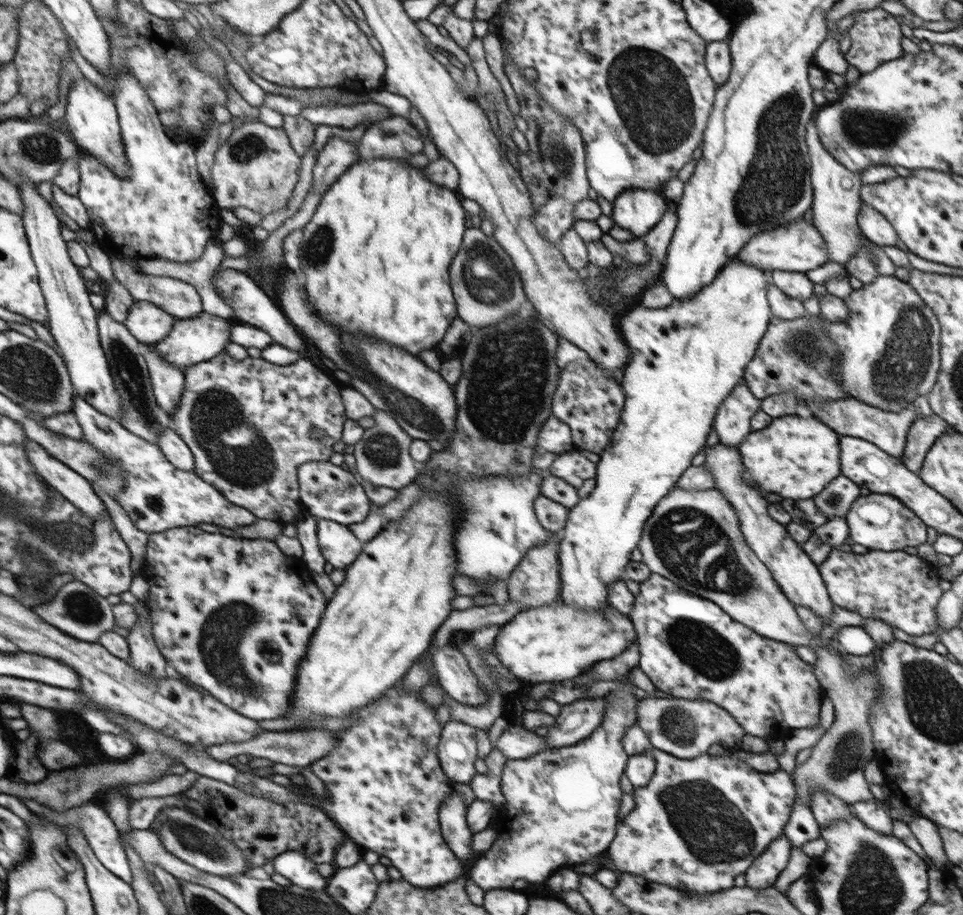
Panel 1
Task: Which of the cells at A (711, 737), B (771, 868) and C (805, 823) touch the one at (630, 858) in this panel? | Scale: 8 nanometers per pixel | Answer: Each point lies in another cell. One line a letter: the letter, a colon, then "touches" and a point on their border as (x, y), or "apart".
A: touches (677, 757)
B: touches (761, 853)
C: touches (789, 815)

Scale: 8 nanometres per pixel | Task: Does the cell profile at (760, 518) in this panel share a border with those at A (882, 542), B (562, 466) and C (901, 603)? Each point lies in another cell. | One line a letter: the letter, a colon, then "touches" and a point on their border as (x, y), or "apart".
A: apart
B: apart
C: touches (825, 586)

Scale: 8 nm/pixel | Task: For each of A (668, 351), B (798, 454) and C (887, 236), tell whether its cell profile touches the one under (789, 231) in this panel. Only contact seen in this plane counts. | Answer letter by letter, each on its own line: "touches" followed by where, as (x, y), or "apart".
A: touches (752, 264)
B: apart
C: apart

